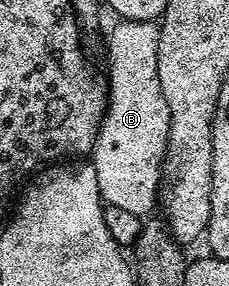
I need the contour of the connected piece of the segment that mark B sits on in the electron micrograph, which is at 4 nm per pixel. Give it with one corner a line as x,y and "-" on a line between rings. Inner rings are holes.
123,18
113,23
107,33
107,112
99,124
93,164
104,202
120,214
143,219
157,205
171,122
157,77
159,27
156,22

